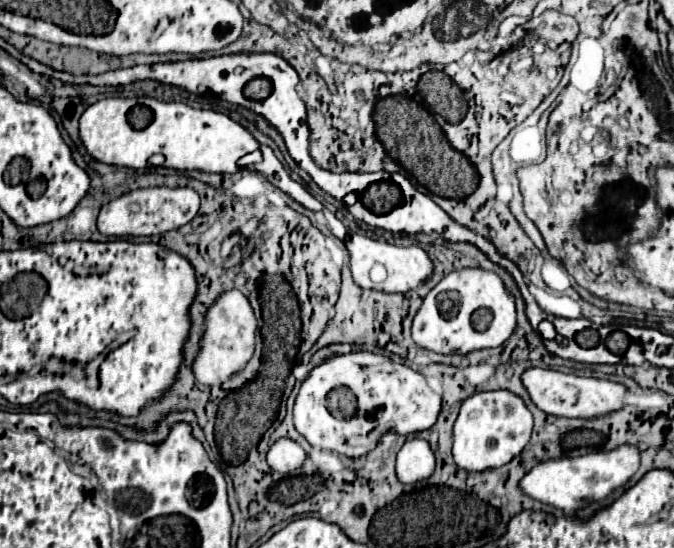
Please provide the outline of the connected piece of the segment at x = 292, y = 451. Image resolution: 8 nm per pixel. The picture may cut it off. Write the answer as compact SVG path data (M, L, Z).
M281 438L267 452L269 466L275 472L283 474L283 476L297 474L301 470L301 466L303 466L305 460L307 460L305 450L295 440L291 440L291 438Z

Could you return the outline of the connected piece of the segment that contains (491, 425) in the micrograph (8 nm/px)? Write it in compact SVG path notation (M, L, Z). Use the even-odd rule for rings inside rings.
M495 390L479 392L467 398L461 406L453 428L453 458L467 472L487 472L505 466L527 446L531 438L533 416L517 394Z

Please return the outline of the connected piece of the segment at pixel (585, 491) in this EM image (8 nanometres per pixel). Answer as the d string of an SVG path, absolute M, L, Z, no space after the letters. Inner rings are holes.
M623 444L617 450L595 450L579 458L559 458L559 460L547 460L545 464L537 464L533 472L525 474L521 480L521 490L557 510L563 510L565 514L575 514L577 508L585 502L599 502L613 494L617 488L625 486L631 476L639 468L639 450L635 446Z

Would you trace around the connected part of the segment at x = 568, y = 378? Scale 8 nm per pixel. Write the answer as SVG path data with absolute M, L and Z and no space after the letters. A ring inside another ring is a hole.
M531 368L523 372L523 384L533 400L533 404L551 414L551 416L563 416L563 418L597 418L597 416L607 416L625 406L625 394L627 386L609 382L609 380L599 380L599 378L581 378L573 374L563 374L557 370L543 370L543 368Z

